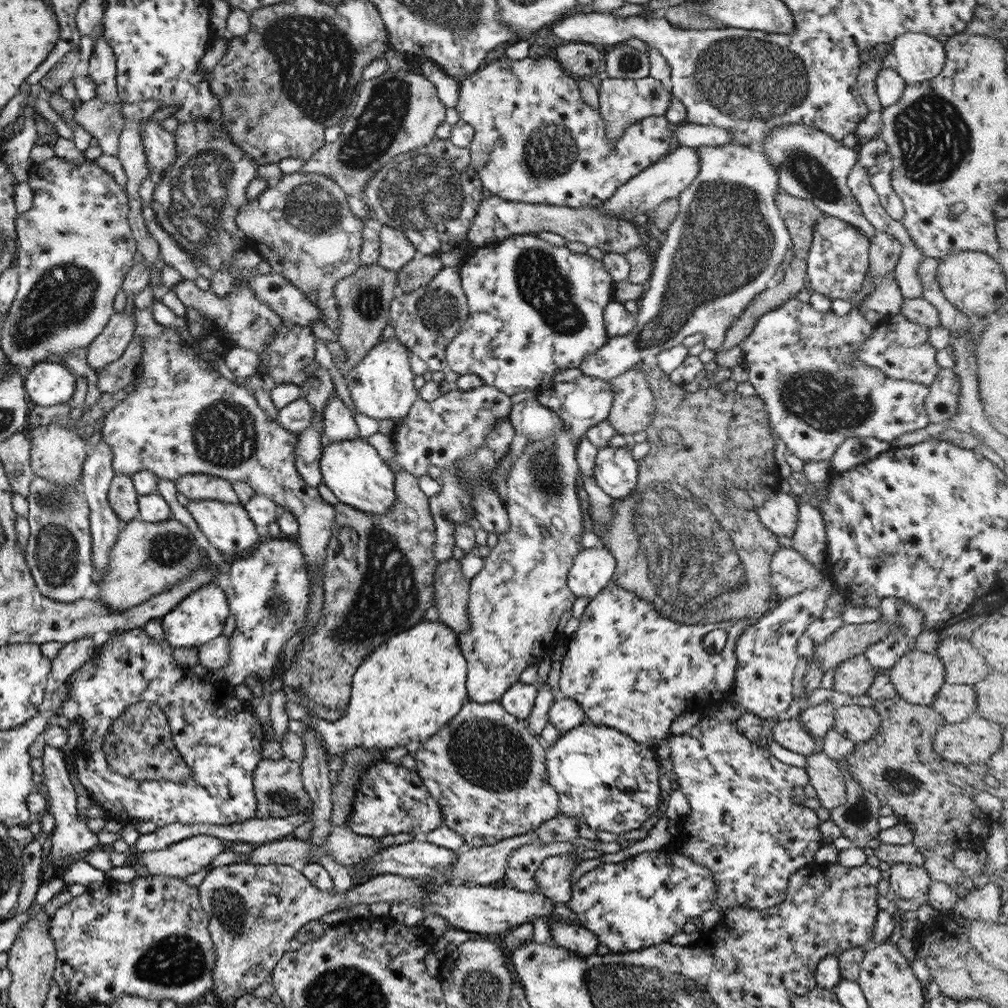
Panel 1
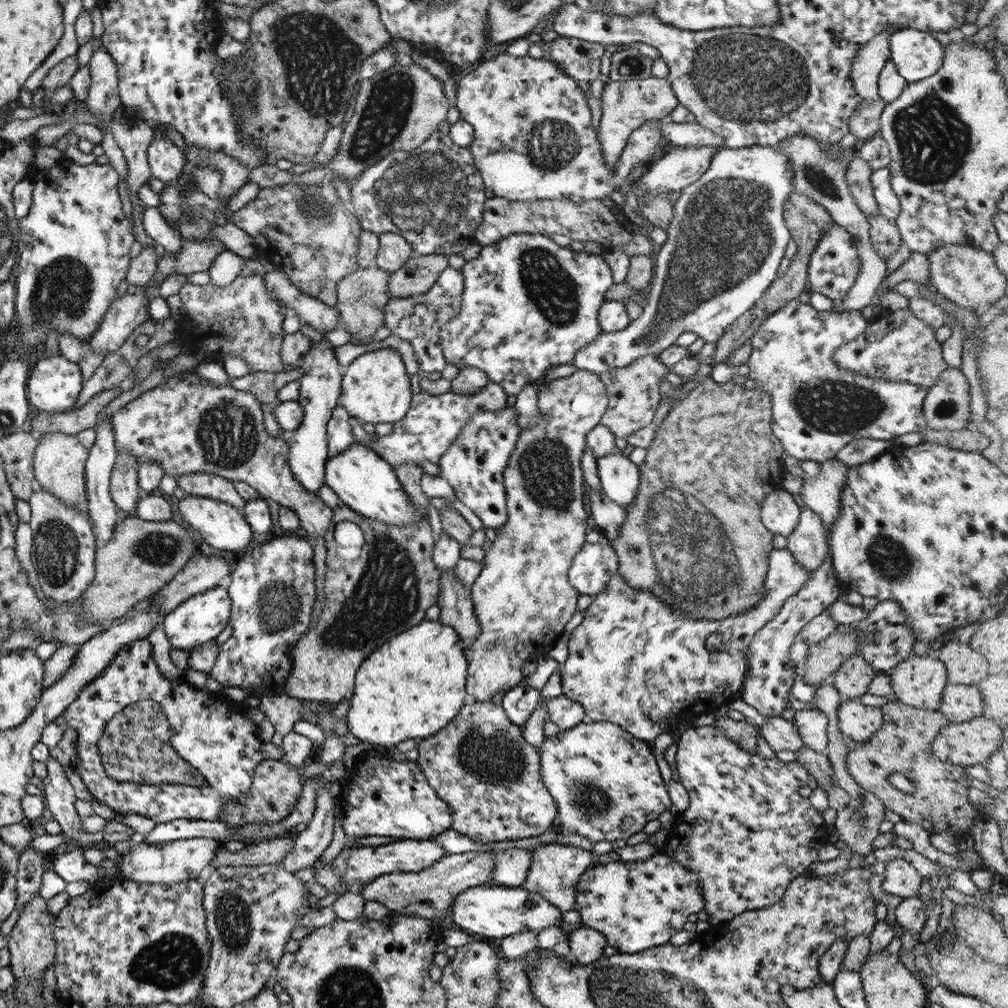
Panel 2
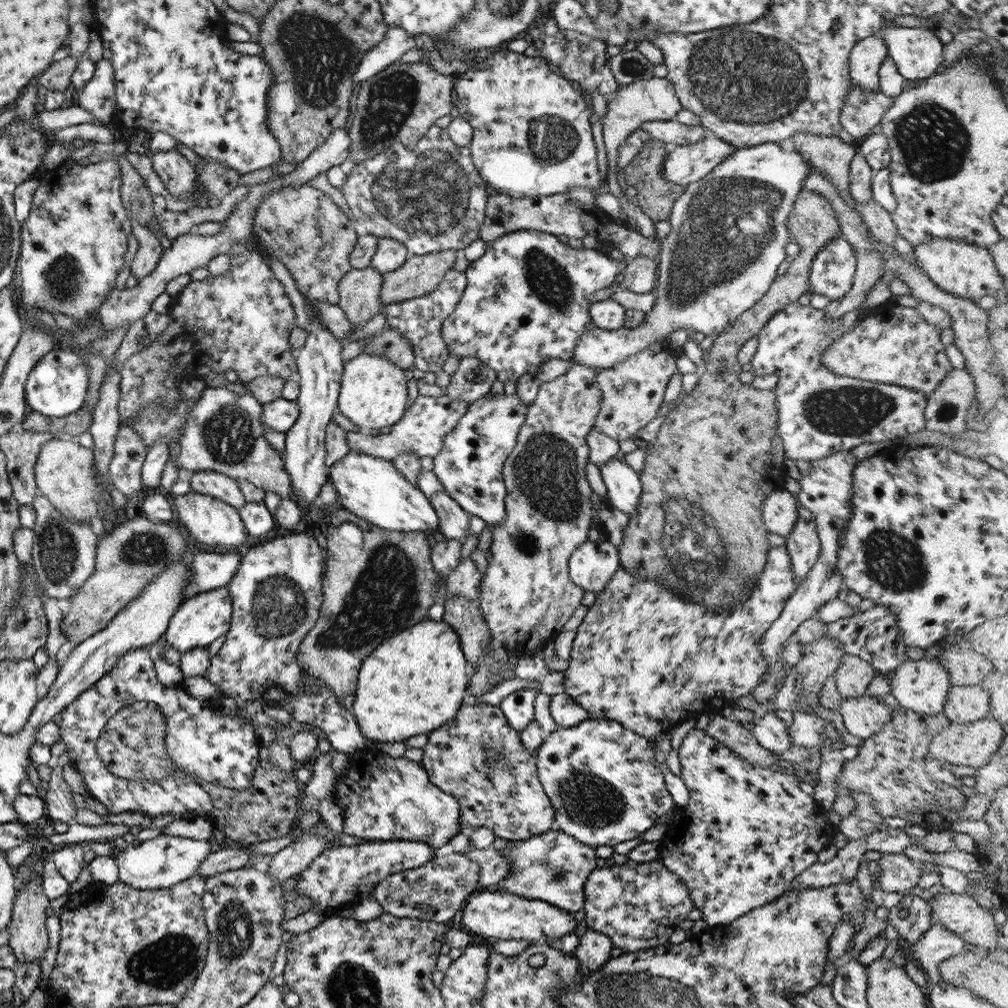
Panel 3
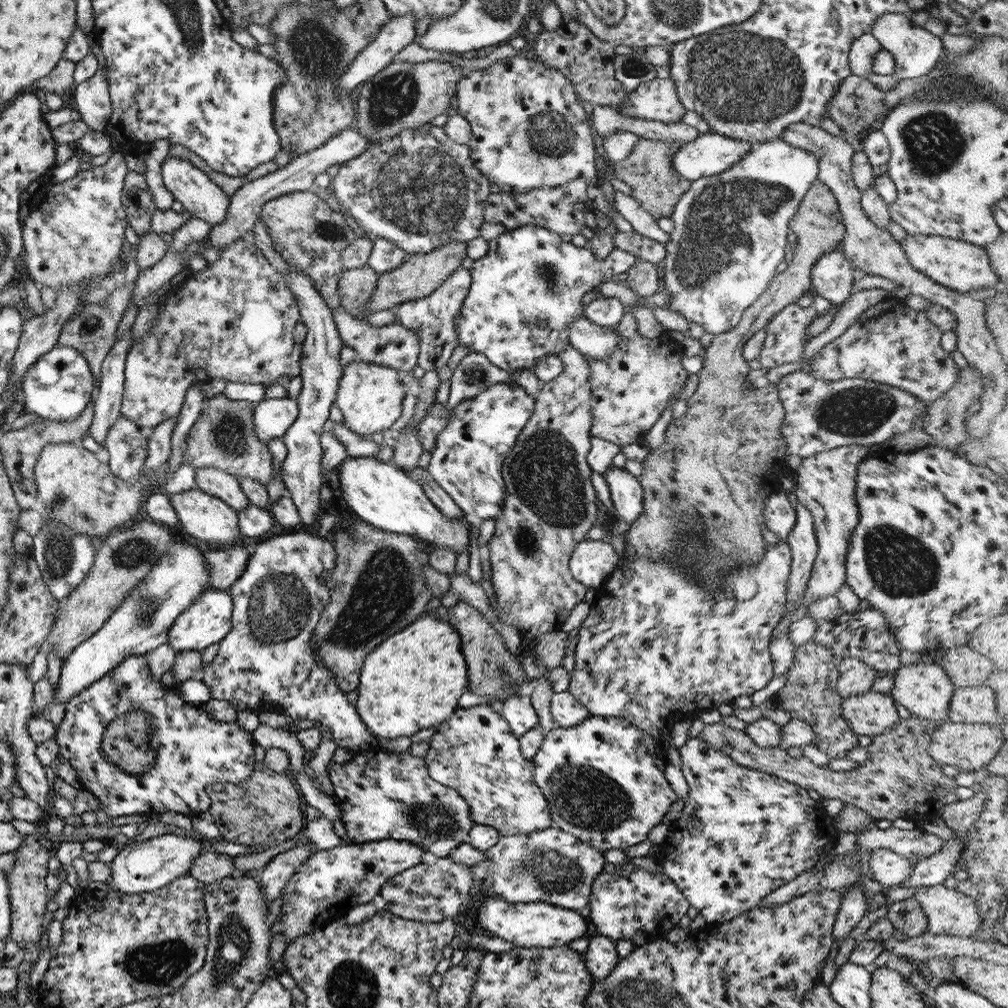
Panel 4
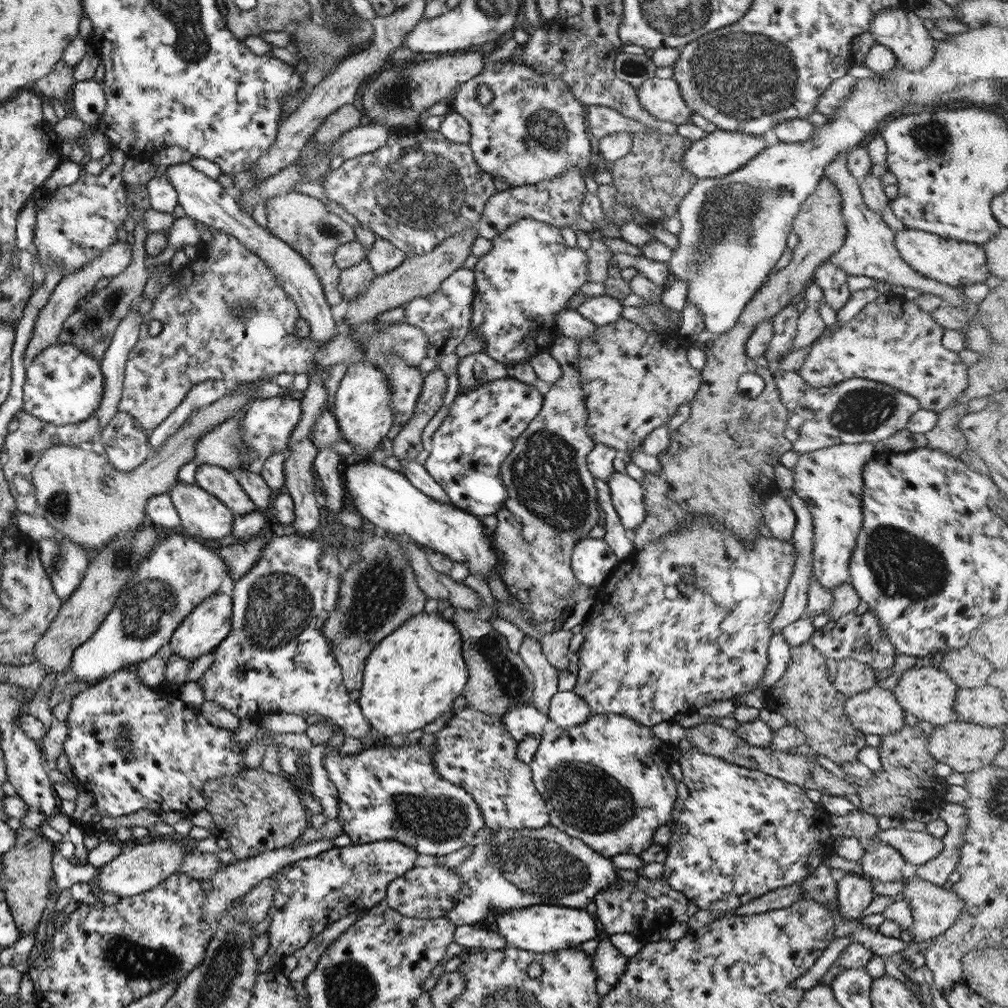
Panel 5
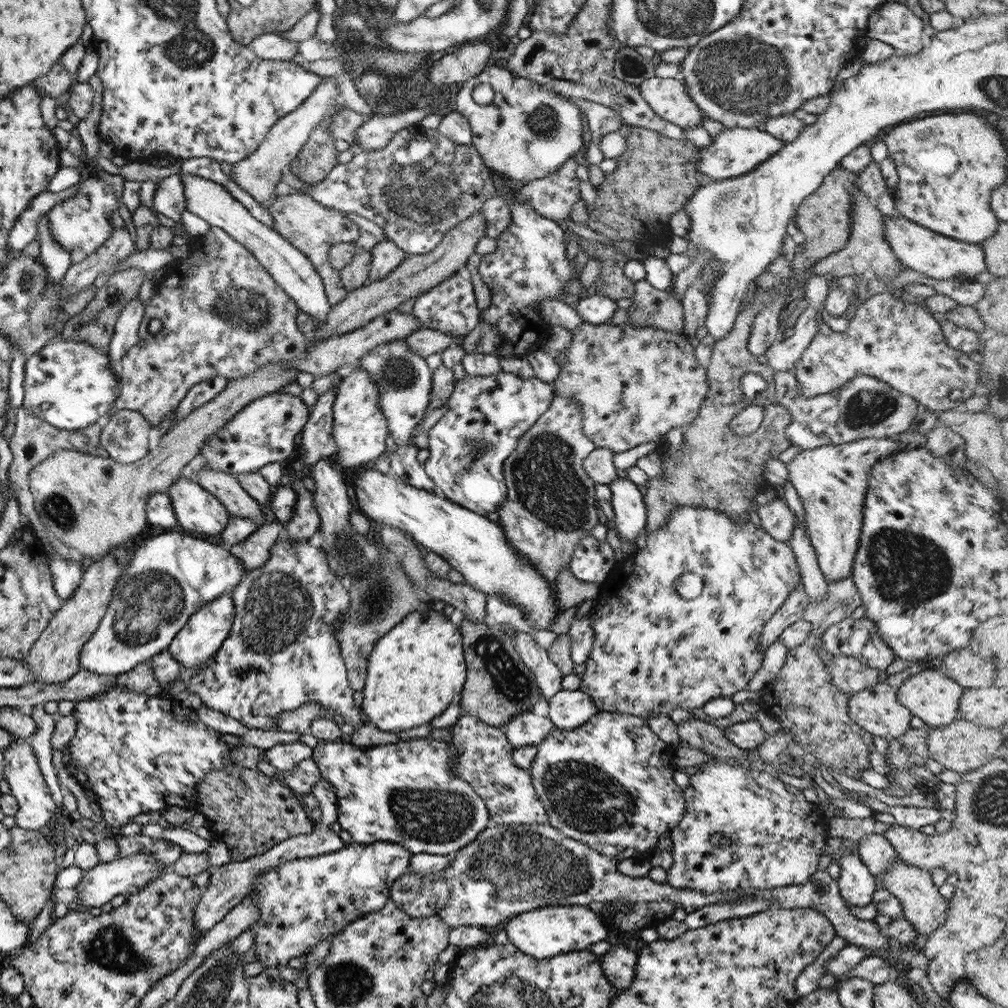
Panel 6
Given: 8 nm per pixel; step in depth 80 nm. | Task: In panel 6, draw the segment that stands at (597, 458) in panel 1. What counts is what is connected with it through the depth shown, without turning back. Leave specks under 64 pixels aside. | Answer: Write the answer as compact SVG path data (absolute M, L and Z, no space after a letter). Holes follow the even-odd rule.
M618 477L608 484L613 509L613 524L621 538L632 542L644 529L646 508L637 485L629 479Z

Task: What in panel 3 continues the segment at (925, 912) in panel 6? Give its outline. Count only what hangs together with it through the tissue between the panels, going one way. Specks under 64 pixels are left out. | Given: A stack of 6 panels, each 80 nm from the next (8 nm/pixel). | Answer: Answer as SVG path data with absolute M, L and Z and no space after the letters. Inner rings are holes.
M943 889L933 895L933 902L929 906L932 924L944 926L949 932L955 933L967 944L971 944L975 948L985 948L987 951L993 951L999 946L999 940L1002 936L995 929L992 915L970 894L957 894Z

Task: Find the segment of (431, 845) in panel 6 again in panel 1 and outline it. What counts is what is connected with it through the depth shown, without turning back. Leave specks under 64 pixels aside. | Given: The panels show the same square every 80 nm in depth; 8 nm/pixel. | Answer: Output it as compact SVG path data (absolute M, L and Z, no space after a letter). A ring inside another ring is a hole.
M377 762L360 775L359 786L360 793L354 794L350 815L343 825L355 834L374 839L399 832L429 835L442 824L440 808L416 771L406 770L400 764Z

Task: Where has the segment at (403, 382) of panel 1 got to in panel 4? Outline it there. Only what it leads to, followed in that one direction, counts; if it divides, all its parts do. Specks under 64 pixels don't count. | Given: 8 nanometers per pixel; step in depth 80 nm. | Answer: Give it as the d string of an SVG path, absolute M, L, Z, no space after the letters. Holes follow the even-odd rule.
M357 358L342 367L334 400L334 404L342 414L342 426L349 433L370 439L373 433L389 429L399 418L401 401L404 397L401 374L399 370Z

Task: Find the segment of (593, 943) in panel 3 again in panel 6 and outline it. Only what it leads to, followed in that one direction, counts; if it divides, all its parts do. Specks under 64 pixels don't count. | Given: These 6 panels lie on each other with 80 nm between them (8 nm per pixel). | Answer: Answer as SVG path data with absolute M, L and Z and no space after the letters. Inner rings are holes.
M611 944L600 957L600 969L607 982L617 989L628 989L634 977L636 949L627 949L621 944Z

